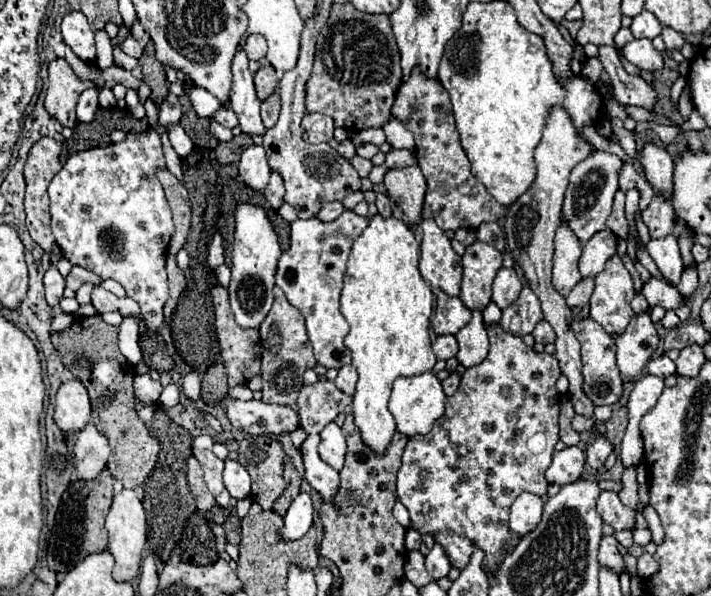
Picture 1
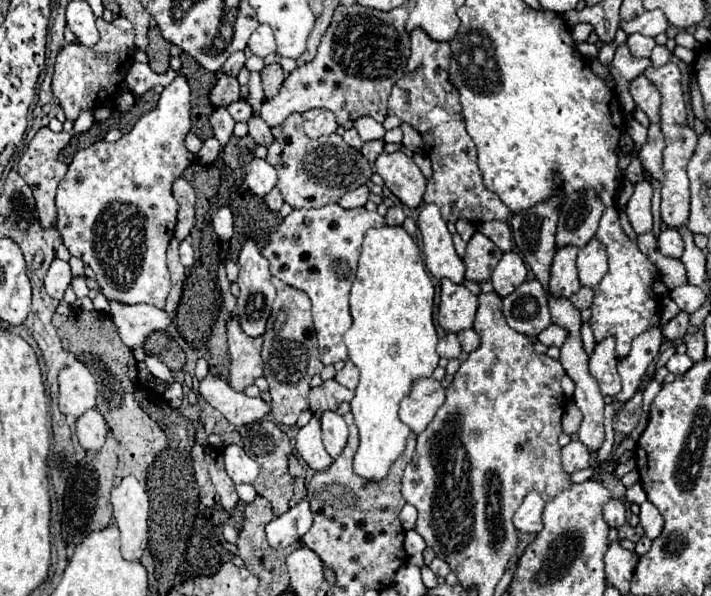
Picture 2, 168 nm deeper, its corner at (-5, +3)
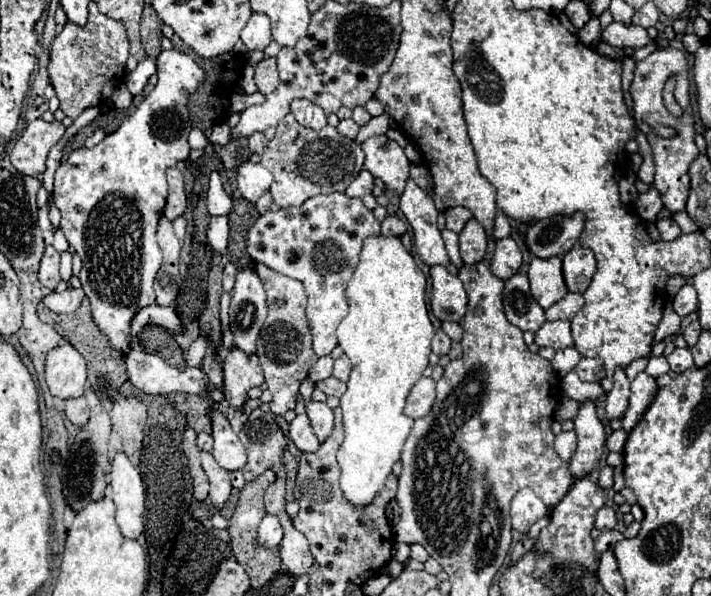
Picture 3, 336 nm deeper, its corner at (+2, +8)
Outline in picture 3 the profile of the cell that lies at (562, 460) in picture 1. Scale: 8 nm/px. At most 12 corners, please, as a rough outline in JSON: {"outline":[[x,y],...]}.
{"outline":[[575,432],[555,436],[555,452],[563,462],[569,462],[577,450]]}

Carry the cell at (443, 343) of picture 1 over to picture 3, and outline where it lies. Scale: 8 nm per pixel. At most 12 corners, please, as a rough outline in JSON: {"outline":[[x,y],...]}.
{"outline":[[443,330],[435,334],[431,348],[437,356],[447,354],[451,338]]}

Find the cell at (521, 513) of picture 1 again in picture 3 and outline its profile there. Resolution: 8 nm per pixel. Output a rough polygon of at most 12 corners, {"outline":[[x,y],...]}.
{"outline":[[531,488],[511,500],[513,530],[527,534],[547,514]]}

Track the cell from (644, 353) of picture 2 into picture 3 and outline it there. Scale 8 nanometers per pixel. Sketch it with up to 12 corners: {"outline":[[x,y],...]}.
{"outline":[[617,368],[607,396],[607,418],[619,418],[629,406],[629,380]]}

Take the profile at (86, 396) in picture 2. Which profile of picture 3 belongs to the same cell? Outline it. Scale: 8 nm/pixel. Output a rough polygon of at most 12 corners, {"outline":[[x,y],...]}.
{"outline":[[69,342],[49,352],[45,382],[61,400],[83,396],[87,366]]}

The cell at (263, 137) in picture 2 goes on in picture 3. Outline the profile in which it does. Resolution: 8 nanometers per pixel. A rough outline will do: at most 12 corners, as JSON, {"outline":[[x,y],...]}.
{"outline":[[263,132],[249,136],[249,150],[261,154],[267,138]]}

